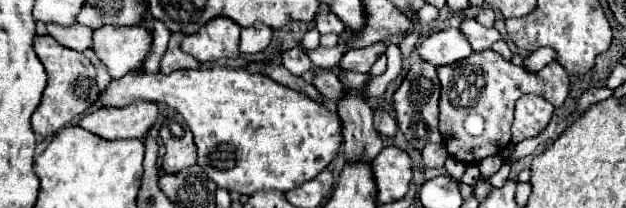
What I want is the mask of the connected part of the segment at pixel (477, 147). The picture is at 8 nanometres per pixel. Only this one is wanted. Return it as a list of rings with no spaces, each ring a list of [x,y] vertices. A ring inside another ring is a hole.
[[[493,50],[475,52],[459,62],[439,66],[437,74],[441,80],[439,130],[443,136],[443,144],[447,152],[463,164],[479,164],[483,158],[503,152],[509,146],[507,142],[511,140],[513,108],[521,96],[537,94],[559,108],[569,94],[569,76],[559,62],[549,62],[539,74],[527,74],[523,72],[523,66],[507,62],[501,54]],[[473,112],[479,114],[485,122],[483,132],[477,136],[469,134],[465,128],[465,120]]]

